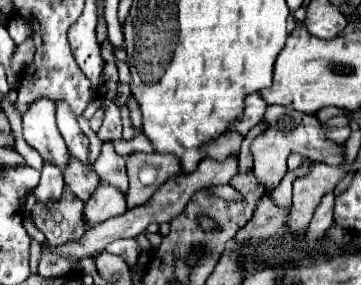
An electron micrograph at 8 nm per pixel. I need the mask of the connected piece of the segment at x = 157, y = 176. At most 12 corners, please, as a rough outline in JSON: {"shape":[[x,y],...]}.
{"shape":[[127,155],[127,207],[177,171],[173,155]]}

